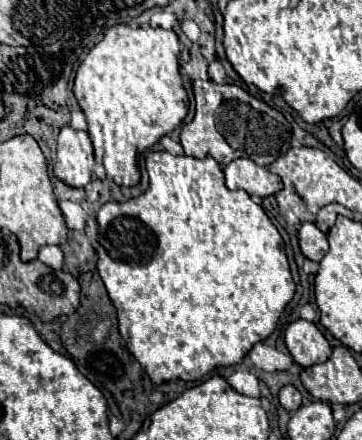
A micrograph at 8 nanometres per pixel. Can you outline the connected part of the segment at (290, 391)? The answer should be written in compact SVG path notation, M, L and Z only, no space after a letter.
M284 385L278 393L278 399L280 399L280 405L286 409L286 411L296 411L302 403L302 395L300 391L294 387L294 385Z

